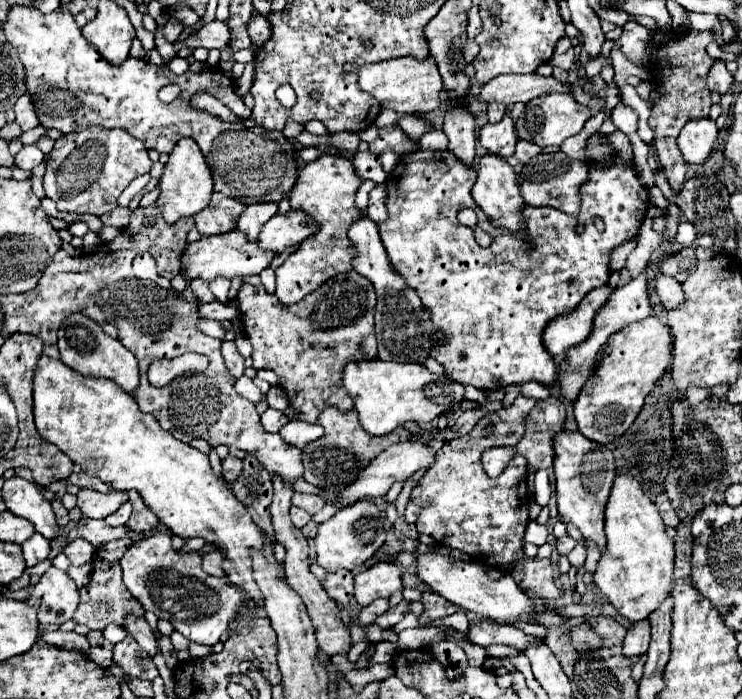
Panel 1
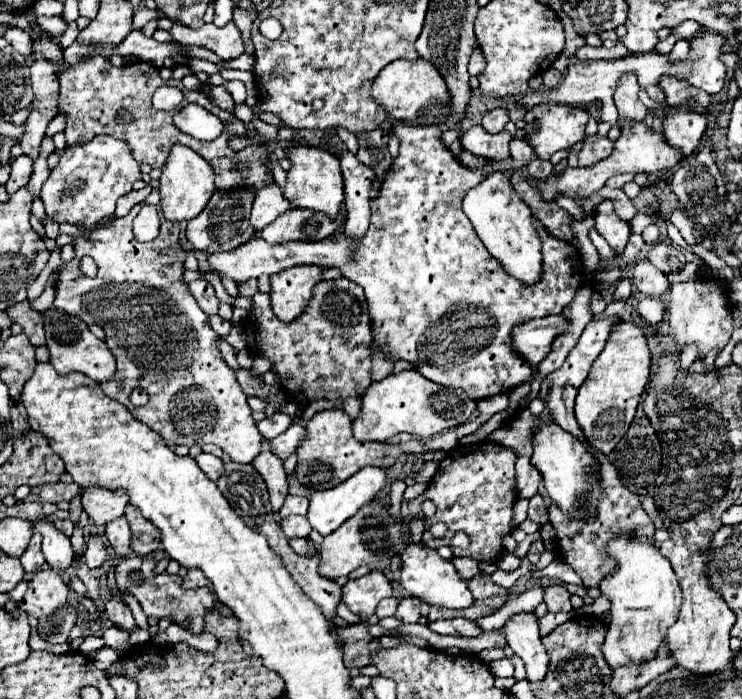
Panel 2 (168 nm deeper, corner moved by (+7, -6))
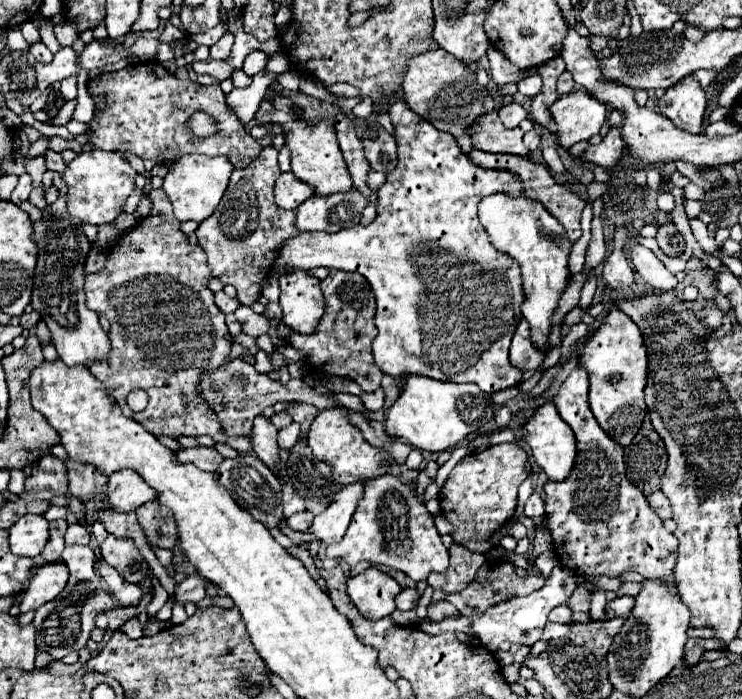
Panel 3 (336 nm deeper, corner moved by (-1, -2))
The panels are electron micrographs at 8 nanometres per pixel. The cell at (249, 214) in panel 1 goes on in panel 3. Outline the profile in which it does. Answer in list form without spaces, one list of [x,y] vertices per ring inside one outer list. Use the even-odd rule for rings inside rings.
[[[291,171],[281,173],[275,185],[275,203],[281,209],[297,209],[305,199],[313,197],[313,193],[313,185],[299,181]]]

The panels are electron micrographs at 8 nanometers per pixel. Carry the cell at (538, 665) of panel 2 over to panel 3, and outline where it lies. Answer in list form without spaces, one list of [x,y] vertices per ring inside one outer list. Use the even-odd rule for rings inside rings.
[[[557,565],[539,591],[535,591],[527,597],[513,597],[511,601],[497,603],[497,605],[489,607],[483,615],[473,617],[471,619],[471,631],[483,643],[483,647],[487,647],[489,651],[497,651],[503,641],[533,645],[543,633],[549,611],[553,607],[565,603],[573,595],[573,591],[577,589],[577,585],[579,585],[579,577],[571,569],[567,569],[563,565]]]

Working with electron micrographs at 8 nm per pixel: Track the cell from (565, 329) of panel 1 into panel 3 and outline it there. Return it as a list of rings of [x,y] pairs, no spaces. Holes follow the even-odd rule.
[[[521,319],[511,341],[511,363],[523,371],[535,371],[543,363],[543,359],[545,353],[537,349],[529,339],[529,323]]]

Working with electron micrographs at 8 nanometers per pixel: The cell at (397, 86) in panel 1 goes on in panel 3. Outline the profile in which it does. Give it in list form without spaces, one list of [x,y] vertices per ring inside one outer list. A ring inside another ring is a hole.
[[[437,49],[437,51],[427,51],[423,55],[417,55],[409,59],[409,69],[403,79],[403,97],[407,105],[433,123],[439,131],[451,133],[457,139],[457,145],[463,153],[471,153],[471,137],[467,135],[467,127],[475,123],[475,119],[485,111],[483,101],[487,97],[487,89],[477,85],[473,81],[475,71],[455,59],[451,53]]]

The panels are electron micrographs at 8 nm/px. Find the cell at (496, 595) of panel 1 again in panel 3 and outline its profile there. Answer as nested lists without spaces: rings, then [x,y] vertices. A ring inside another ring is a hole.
[[[381,475],[363,483],[363,501],[359,501],[343,541],[327,547],[327,557],[341,557],[347,565],[357,565],[359,561],[387,565],[403,571],[413,581],[425,581],[429,573],[441,573],[449,567],[449,553],[433,523],[433,515],[417,499],[415,489],[393,475]]]

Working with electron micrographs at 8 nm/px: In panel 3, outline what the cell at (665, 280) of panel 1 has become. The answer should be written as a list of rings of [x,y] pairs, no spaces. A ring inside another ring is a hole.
[[[631,243],[631,263],[635,271],[655,289],[659,291],[673,291],[677,287],[677,277],[665,269],[665,265],[655,257],[655,253],[639,243]]]

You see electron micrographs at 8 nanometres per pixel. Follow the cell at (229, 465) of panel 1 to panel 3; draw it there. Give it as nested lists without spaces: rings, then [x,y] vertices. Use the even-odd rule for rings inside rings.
[[[197,445],[197,447],[189,447],[189,449],[183,449],[179,447],[175,451],[175,459],[179,463],[193,463],[197,465],[199,469],[203,471],[215,471],[217,465],[221,465],[223,457],[221,453],[217,453],[213,447],[203,447],[203,445]]]

